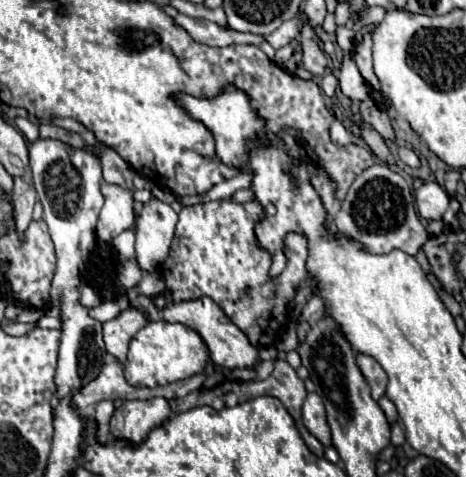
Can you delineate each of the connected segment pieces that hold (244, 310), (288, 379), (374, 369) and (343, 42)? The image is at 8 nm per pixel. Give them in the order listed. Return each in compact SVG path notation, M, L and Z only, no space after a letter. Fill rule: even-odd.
M230 198L184 208L184 216L180 214L180 226L175 230L178 240L170 252L170 260L176 260L176 264L170 264L170 270L164 276L164 282L168 282L166 300L184 302L208 296L256 348L276 344L280 330L288 322L288 304L308 278L308 240L302 232L286 234L282 248L286 268L280 276L272 278L272 254L258 246L254 234L256 224L272 214L276 214L274 204L262 206L258 200L236 204Z
M276 360L274 372L262 380L262 382L248 382L248 398L252 400L256 396L274 396L278 398L284 408L288 408L290 416L296 422L296 428L304 442L308 444L310 452L316 456L324 456L324 446L308 432L308 428L302 422L302 402L307 396L304 382L298 378L296 370L286 360Z
M360 352L356 354L356 364L358 364L358 368L362 370L364 378L368 380L368 384L370 384L370 388L372 388L372 398L378 400L380 396L384 396L386 384L388 384L388 376L386 376L386 372L382 370L382 366L380 366L372 356L360 354Z
M338 26L336 28L336 38L338 38L338 46L344 52L352 52L354 48L354 30L348 26Z

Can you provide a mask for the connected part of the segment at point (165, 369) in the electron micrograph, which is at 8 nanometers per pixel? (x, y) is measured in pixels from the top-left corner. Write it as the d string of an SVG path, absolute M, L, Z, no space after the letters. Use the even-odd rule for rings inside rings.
M164 320L148 322L132 340L128 358L124 364L124 376L130 386L136 388L154 388L166 386L170 382L178 382L200 374L208 362L208 350L202 338L184 324L170 324Z

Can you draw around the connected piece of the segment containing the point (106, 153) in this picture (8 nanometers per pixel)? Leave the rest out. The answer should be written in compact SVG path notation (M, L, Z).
M104 144L94 146L94 152L98 154L98 160L102 164L102 176L110 184L120 184L124 188L132 188L132 178L134 178L134 168L128 164L110 148Z

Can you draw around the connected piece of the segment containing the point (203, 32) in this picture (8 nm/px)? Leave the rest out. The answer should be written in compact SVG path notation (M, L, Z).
M178 14L174 20L196 42L202 42L206 46L230 46L230 44L254 44L254 46L260 46L264 42L264 36L250 34L250 32L238 32L238 30L230 28L230 26L220 26L220 24L204 20L204 18L190 18L190 16Z

